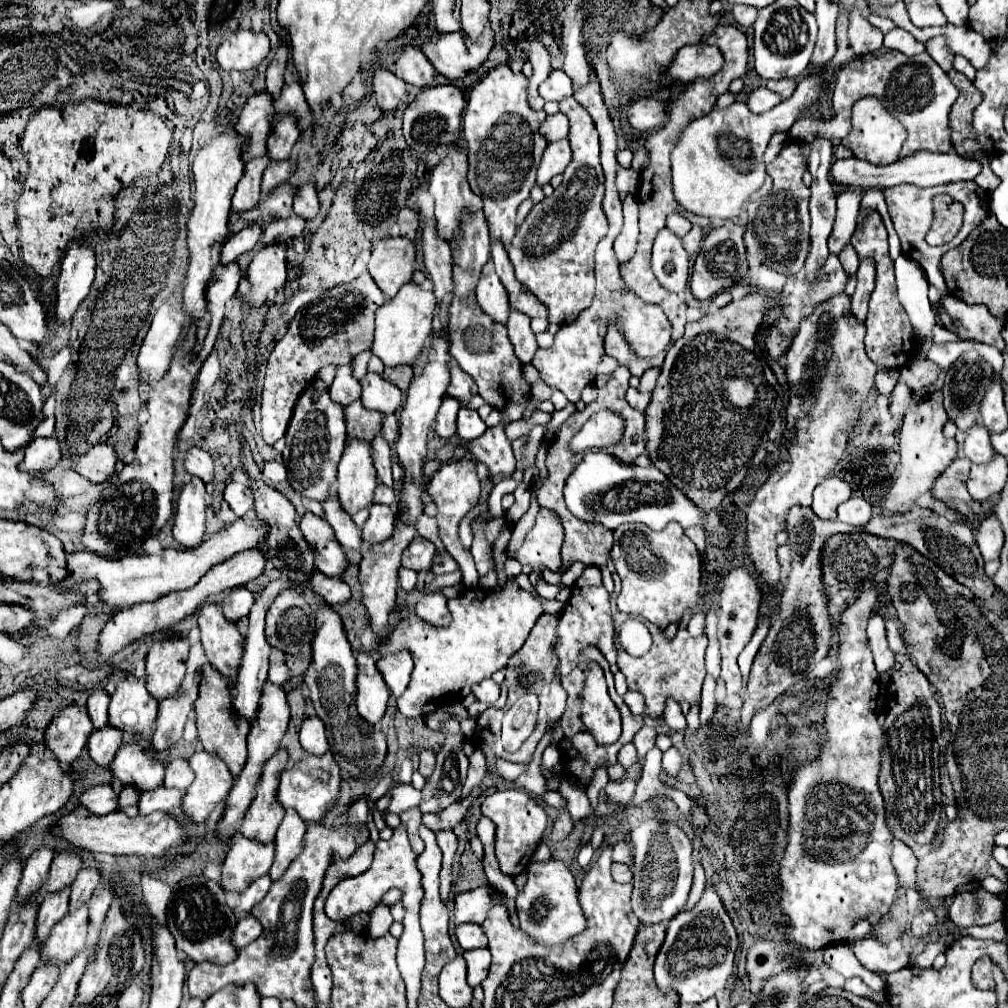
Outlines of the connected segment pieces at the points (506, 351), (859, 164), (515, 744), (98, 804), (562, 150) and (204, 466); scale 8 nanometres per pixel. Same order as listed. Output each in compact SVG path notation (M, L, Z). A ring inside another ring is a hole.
M482 211L460 215L458 235L452 239L452 273L454 273L454 301L450 303L450 355L458 361L462 371L466 371L478 385L478 395L490 403L494 409L504 411L512 403L530 401L532 387L522 375L522 363L514 357L514 347L510 345L504 325L494 323L486 313L482 313L476 301L476 285L482 267L490 259L490 229Z
M914 153L910 157L906 157L904 161L896 161L890 165L872 165L868 161L850 157L850 159L840 159L834 161L830 175L834 179L834 183L838 185L846 185L846 187L860 187L860 189L870 189L870 187L894 187L900 183L914 183L918 187L932 187L932 185L942 185L942 183L950 183L950 181L968 181L968 179L976 179L976 175L982 171L982 163L976 159L968 159L968 157L960 157L958 153Z
M534 693L522 695L504 715L502 721L502 743L506 751L518 751L518 747L530 737L536 725L538 697Z
M112 785L88 787L80 795L80 803L96 815L108 815L118 811L118 793L112 789Z
M568 139L548 143L548 147L542 155L542 163L538 167L538 177L536 177L538 187L548 185L552 181L552 177L556 177L558 173L564 173L570 159L572 159L572 151L570 151Z
M190 447L184 455L184 467L190 475L200 477L204 483L212 481L214 475L214 461L210 457L210 453L202 451L200 447Z

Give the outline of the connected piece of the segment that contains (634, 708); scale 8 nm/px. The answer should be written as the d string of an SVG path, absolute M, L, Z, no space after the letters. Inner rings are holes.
M628 691L628 693L624 695L624 701L626 701L626 705L630 707L632 713L636 713L636 715L646 715L644 697L642 697L638 691Z

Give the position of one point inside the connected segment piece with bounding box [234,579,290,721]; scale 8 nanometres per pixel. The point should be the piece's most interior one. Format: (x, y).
(254, 667)

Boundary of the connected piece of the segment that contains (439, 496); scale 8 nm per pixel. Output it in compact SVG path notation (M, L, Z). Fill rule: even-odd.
M460 459L460 461L452 461L452 463L444 463L442 469L436 471L436 475L430 479L428 483L428 495L436 501L438 505L438 515L436 515L436 521L438 521L438 531L440 531L440 539L446 547L446 551L452 555L452 559L460 565L462 569L462 575L464 575L464 585L468 589L478 589L478 571L474 567L474 561L472 561L472 555L466 553L460 545L460 539L458 539L458 523L460 519L478 504L479 496L481 493L481 482L477 478L476 469L474 469L474 461L470 459Z

